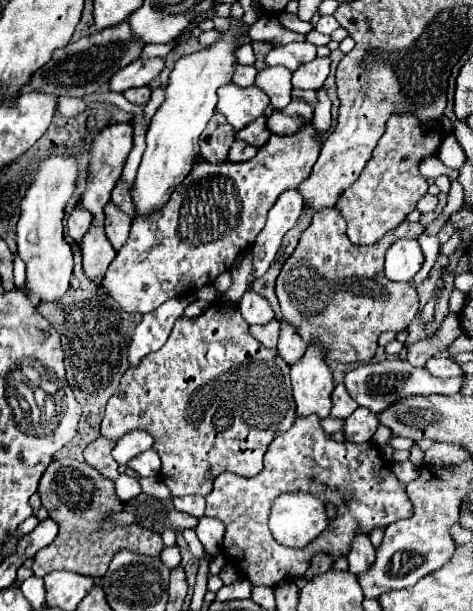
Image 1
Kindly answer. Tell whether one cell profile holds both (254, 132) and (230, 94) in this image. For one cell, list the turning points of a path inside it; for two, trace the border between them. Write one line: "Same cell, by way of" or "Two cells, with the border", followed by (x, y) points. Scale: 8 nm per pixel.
Two cells, with the border (236, 132), (244, 129), (249, 123), (264, 115)

